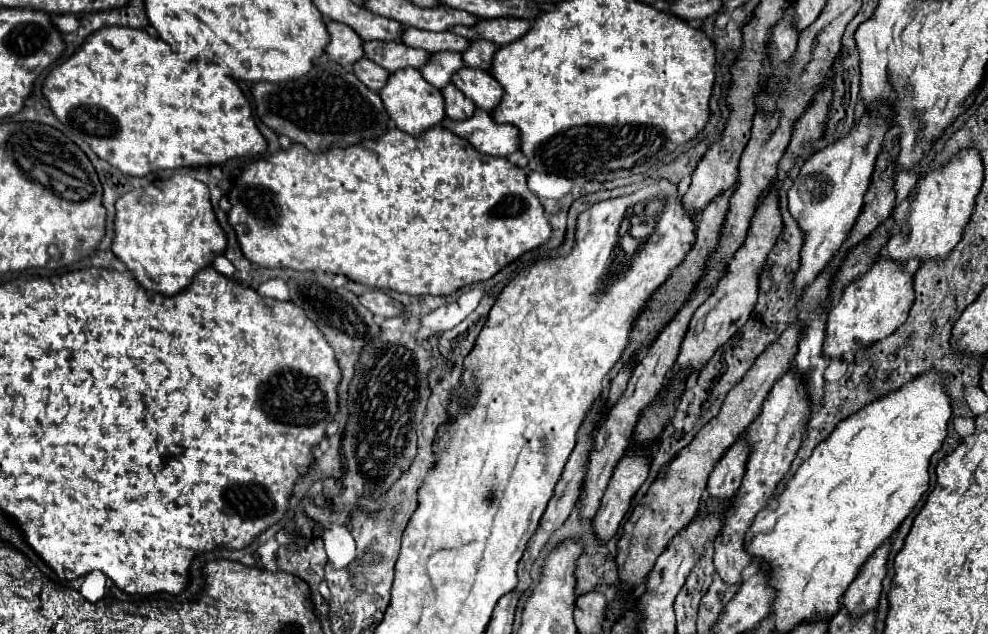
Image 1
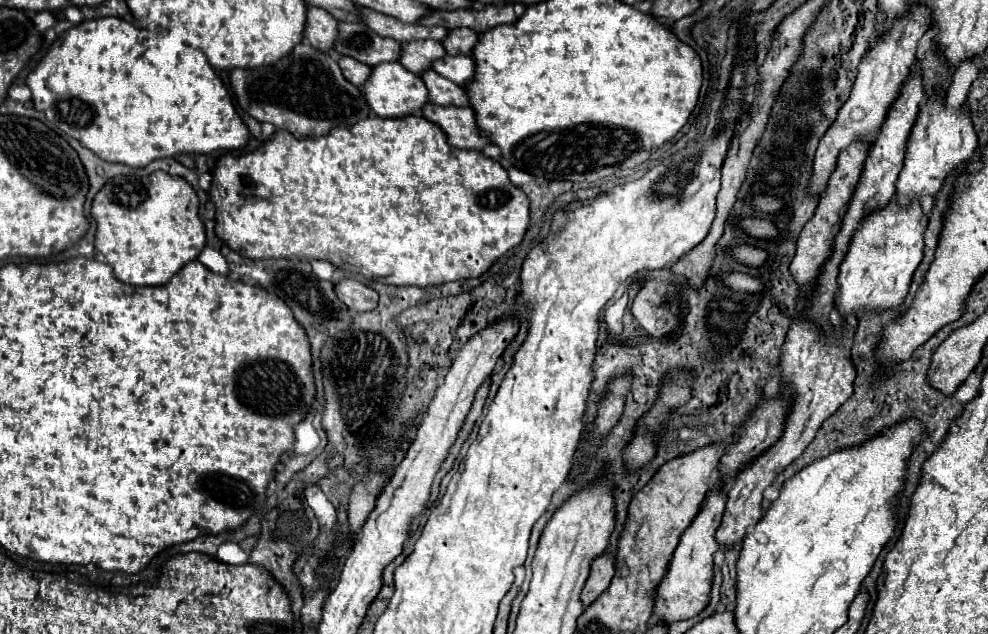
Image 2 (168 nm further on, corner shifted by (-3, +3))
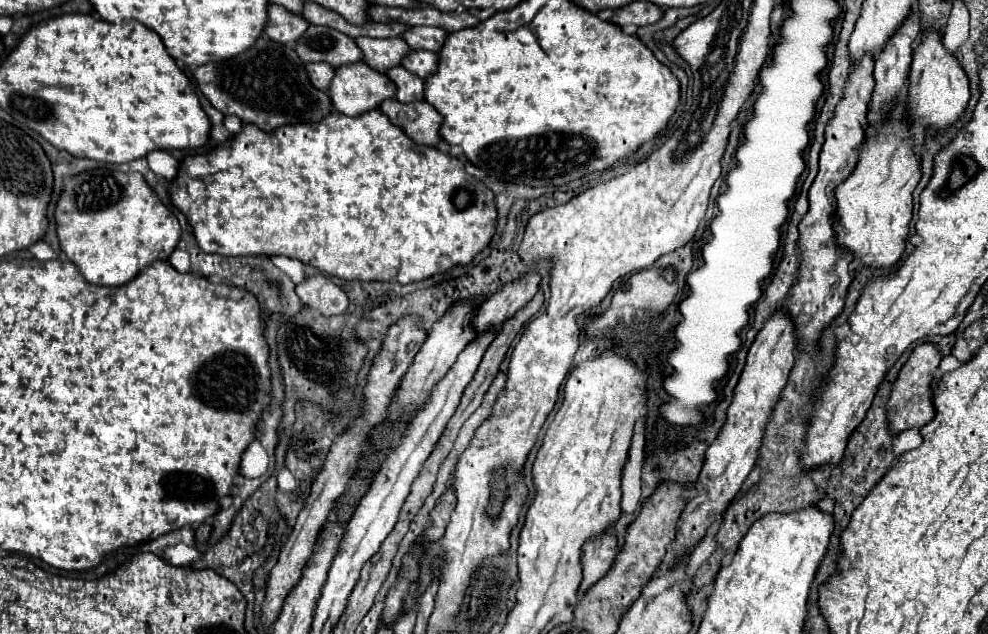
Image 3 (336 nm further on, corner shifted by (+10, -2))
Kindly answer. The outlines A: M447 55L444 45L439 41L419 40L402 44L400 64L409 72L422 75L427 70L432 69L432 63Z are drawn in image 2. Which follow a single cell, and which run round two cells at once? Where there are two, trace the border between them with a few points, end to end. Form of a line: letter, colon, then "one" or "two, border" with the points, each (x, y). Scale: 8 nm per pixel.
A: one

